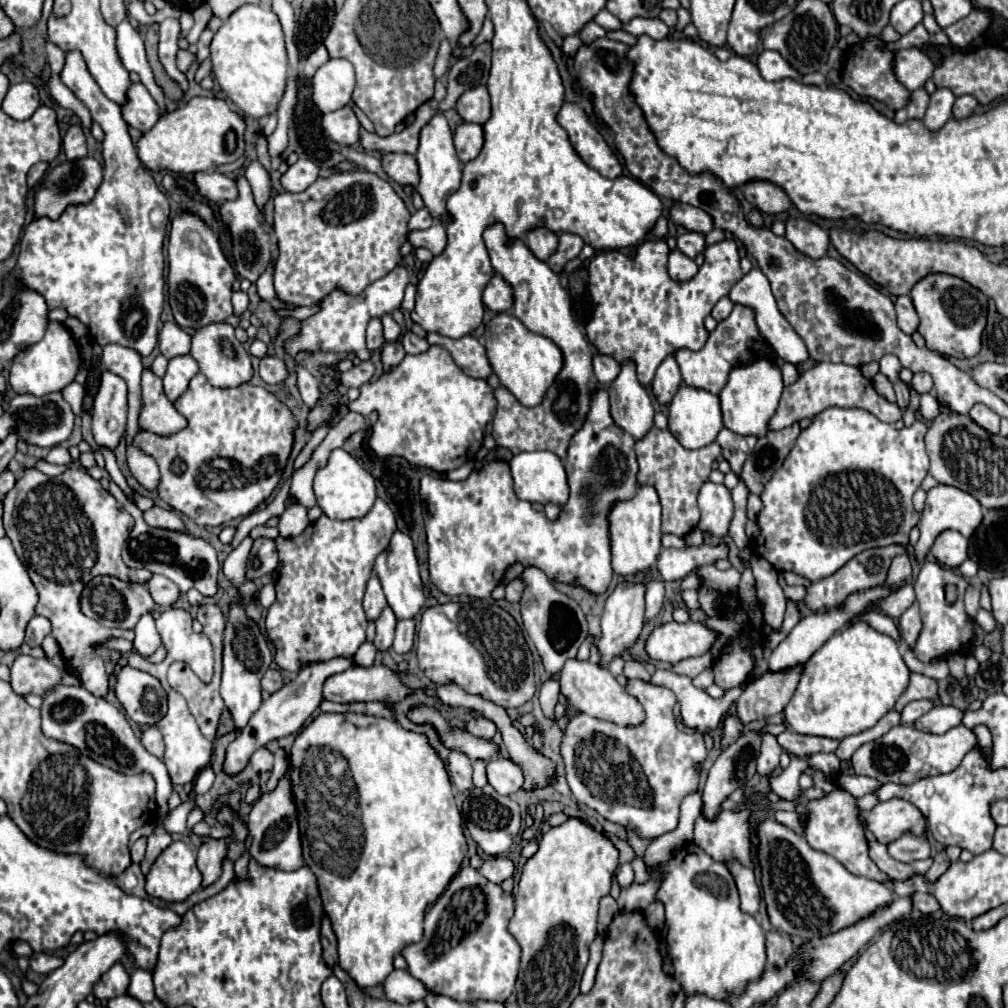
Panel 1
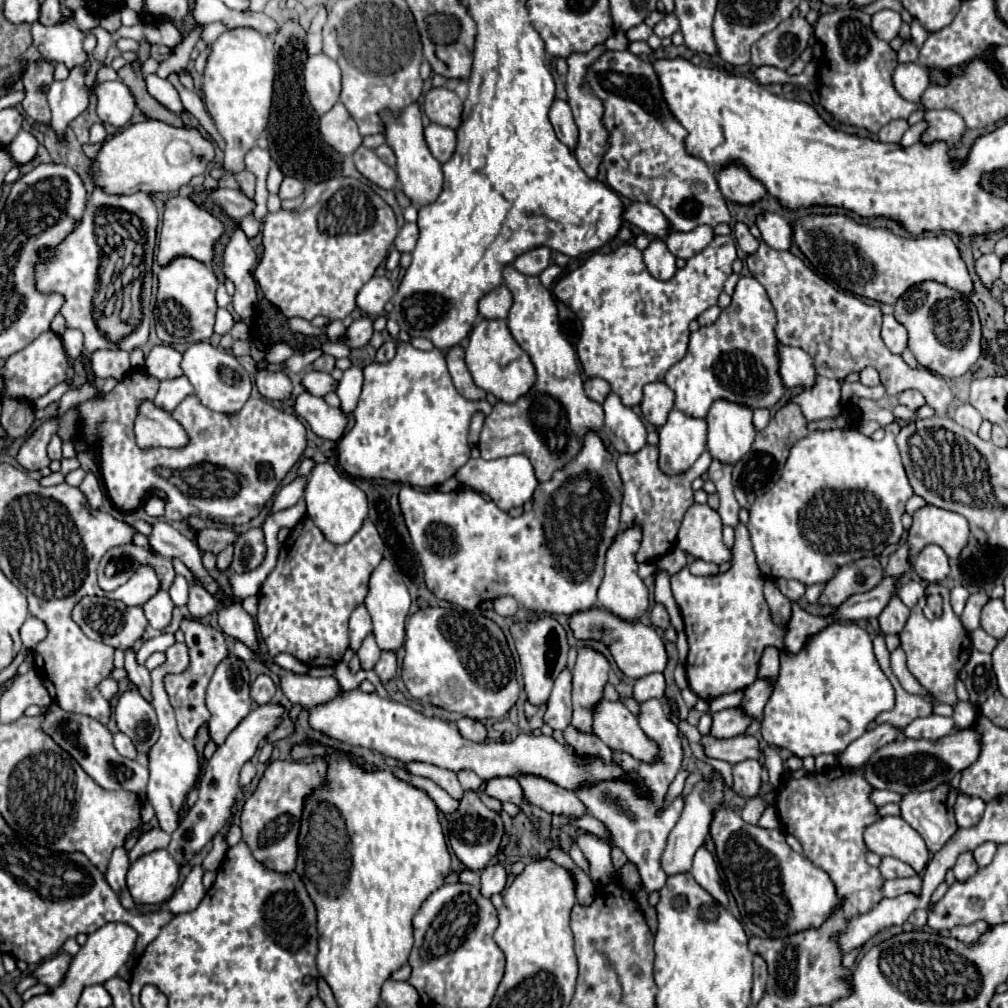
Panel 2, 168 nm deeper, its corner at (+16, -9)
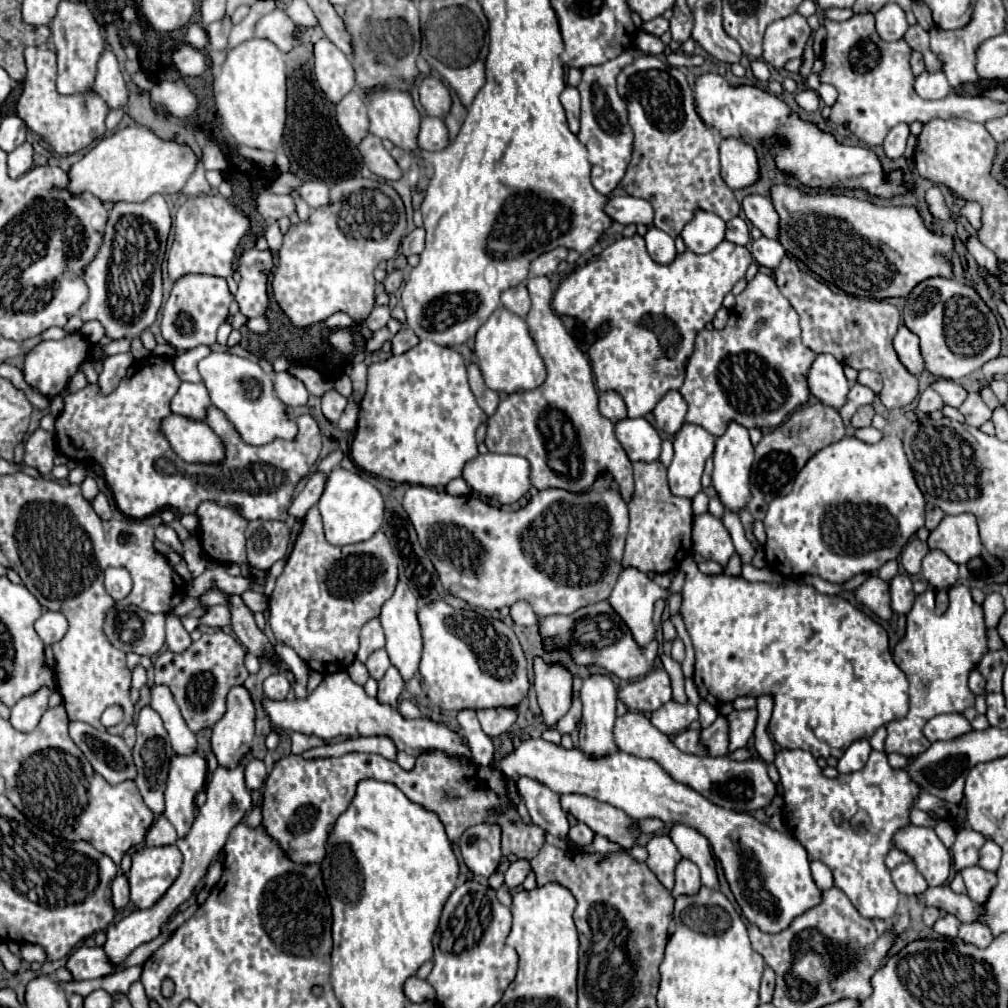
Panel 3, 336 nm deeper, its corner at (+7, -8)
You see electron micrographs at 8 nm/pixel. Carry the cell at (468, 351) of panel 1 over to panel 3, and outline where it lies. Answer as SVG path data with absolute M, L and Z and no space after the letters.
M469 363L469 365L467 365L467 373L469 373L471 391L473 391L479 407L481 407L487 415L493 415L495 409L497 409L497 405L499 405L499 395L485 385L485 381L483 381L483 377L481 377L481 371L479 371L479 367L477 367L475 363Z

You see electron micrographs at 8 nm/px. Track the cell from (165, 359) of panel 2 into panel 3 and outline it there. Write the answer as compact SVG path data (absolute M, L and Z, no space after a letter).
M205 345L177 353L173 357L173 369L179 375L179 379L181 381L193 381L193 383L201 381L201 375L197 371L197 361L201 361L201 357L207 357L209 353L211 353L211 349Z

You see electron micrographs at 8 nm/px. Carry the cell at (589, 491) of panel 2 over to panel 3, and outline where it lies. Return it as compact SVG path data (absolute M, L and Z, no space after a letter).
M609 473L599 475L593 485L581 493L557 487L543 489L527 507L511 513L491 507L473 495L453 497L445 491L423 485L411 485L407 489L403 507L419 535L421 547L435 565L443 587L473 607L497 611L523 599L531 603L537 617L571 615L581 607L605 601L621 573L629 515L627 503L619 493L619 485Z

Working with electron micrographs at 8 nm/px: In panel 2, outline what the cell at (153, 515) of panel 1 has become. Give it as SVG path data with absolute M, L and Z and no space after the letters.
M158 522L158 524L152 526L152 534L148 538L150 538L150 544L154 546L154 550L160 556L180 558L188 566L188 570L192 572L192 576L196 578L196 584L204 586L216 598L218 604L222 604L222 602L240 602L236 596L226 594L226 592L220 590L218 582L202 566L202 560L200 560L202 554L200 554L198 544L192 542L190 538L182 536L176 528L172 528L166 522Z

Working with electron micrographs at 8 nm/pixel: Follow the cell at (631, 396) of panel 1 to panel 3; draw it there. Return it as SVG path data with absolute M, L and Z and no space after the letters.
M619 419L615 423L615 435L623 445L631 461L657 461L661 453L661 437L649 421L639 419Z

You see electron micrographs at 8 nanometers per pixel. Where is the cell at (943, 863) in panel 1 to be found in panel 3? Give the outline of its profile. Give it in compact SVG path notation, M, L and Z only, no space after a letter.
M963 827L957 833L957 841L951 847L951 857L953 857L953 869L961 871L965 867L971 867L979 861L979 851L985 845L987 837L971 827Z

